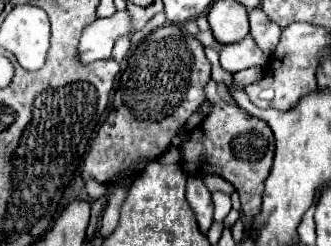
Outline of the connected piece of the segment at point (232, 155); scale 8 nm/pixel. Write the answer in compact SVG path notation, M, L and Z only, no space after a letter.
M211 79L207 83L207 99L213 103L209 117L197 125L187 139L179 145L181 149L181 167L193 175L201 173L215 173L227 179L241 197L241 209L247 217L255 217L261 213L261 193L263 183L271 171L273 163L273 131L271 127L245 109L241 109L227 93L223 83Z

